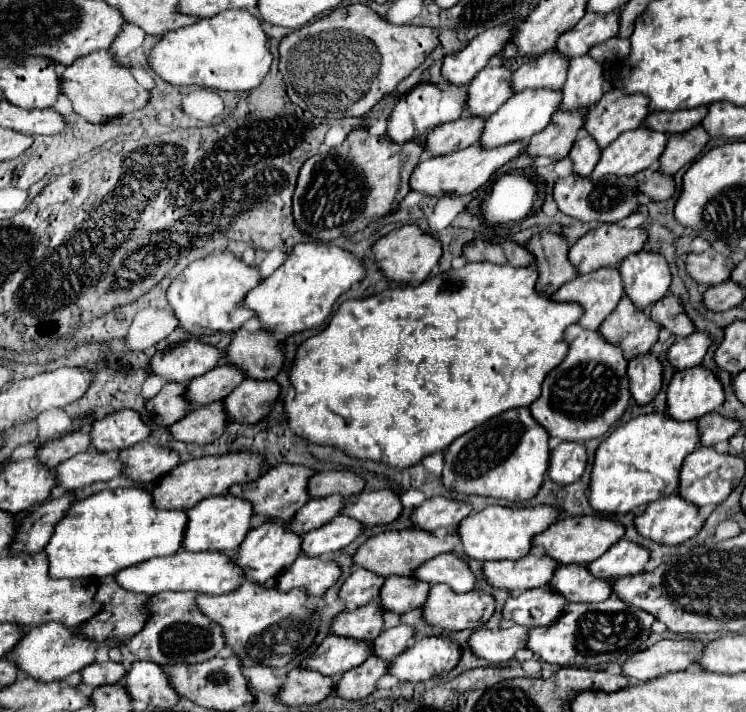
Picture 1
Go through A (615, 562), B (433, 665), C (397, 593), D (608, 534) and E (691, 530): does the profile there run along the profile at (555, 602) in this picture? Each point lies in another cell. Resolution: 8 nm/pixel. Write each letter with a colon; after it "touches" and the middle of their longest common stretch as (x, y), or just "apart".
A: apart
B: apart
C: apart
D: apart
E: apart

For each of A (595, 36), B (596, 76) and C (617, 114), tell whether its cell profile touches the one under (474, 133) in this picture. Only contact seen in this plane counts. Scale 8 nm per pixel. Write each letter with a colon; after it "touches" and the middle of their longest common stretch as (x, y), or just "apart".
A: apart
B: apart
C: apart

